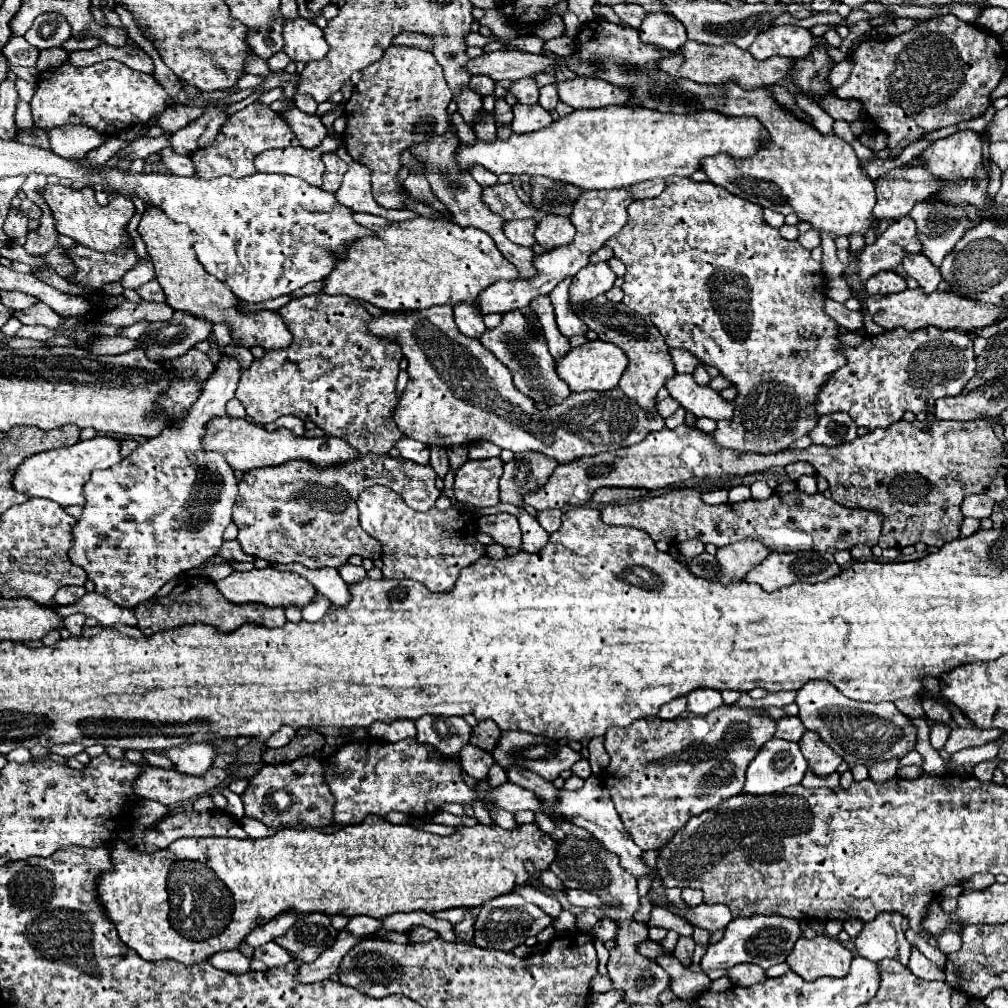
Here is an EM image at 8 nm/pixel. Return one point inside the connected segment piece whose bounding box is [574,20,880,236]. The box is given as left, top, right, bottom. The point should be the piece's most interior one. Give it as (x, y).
(819, 177)

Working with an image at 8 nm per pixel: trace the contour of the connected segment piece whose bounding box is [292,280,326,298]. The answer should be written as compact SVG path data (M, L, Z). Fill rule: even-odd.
M318 280L318 282L310 282L310 284L306 284L304 288L300 288L300 290L296 290L292 296L296 296L296 298L300 298L300 296L304 296L304 294L320 294L322 292L322 288L324 288L324 280Z

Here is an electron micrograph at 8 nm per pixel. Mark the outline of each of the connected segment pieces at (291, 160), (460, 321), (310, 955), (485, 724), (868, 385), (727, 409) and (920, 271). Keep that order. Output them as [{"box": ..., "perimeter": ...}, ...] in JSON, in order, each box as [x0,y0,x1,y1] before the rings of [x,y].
[{"box":[254,134,340,184],"perimeter":[[[328,134],[318,146],[314,148],[284,148],[284,150],[266,150],[254,158],[254,166],[258,172],[278,172],[278,174],[290,174],[306,180],[308,184],[322,184],[322,176],[325,172],[322,166],[322,154],[336,152],[340,148],[340,142],[334,134]]]},{"box":[454,302,486,338],"perimeter":[[[474,302],[472,304],[458,304],[454,308],[454,318],[456,318],[456,326],[464,336],[470,338],[480,338],[486,332],[486,326],[482,322],[482,316],[476,312]]]},{"box":[274,912,338,962],"perimeter":[[[320,912],[300,914],[296,924],[274,942],[294,954],[296,960],[314,962],[324,950],[336,942],[338,932],[330,924],[330,916]]]},{"box":[470,720,500,752],"perimeter":[[[480,720],[470,734],[470,742],[488,752],[492,752],[498,738],[500,738],[500,728],[492,720]]]},{"box":[814,328,976,432],"perimeter":[[[920,328],[916,332],[884,332],[880,336],[866,336],[858,346],[842,346],[846,364],[832,372],[824,386],[818,392],[814,402],[816,416],[846,412],[856,422],[870,432],[876,428],[888,428],[902,418],[904,412],[926,414],[932,410],[938,398],[956,396],[964,390],[968,380],[976,374],[976,360],[972,352],[972,340],[966,332],[956,330],[938,330],[938,328]]]},{"box":[666,374,734,420],"perimeter":[[[676,374],[666,382],[670,396],[682,404],[682,408],[690,410],[698,418],[712,420],[732,420],[734,402],[724,400],[716,390],[708,386],[698,386],[692,376]]]},{"box":[902,254,942,294],"perimeter":[[[924,254],[906,256],[902,266],[904,266],[906,274],[908,274],[910,278],[914,278],[926,294],[932,294],[932,292],[938,288],[940,280],[942,280],[938,268],[936,268]]]}]

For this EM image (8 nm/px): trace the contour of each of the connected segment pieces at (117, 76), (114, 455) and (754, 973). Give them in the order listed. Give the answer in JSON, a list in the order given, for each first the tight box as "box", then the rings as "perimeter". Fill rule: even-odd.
[{"box":[30,60,166,136],"perimeter":[[[104,60],[86,68],[64,62],[56,70],[40,72],[30,106],[34,124],[42,130],[82,124],[102,136],[116,136],[134,124],[144,124],[162,114],[166,110],[166,92],[152,74],[136,72],[116,60]]]},{"box":[12,436,122,506],"perimeter":[[[94,436],[90,440],[78,442],[70,448],[58,448],[30,456],[14,474],[12,486],[26,496],[40,496],[58,502],[60,506],[84,504],[84,484],[88,482],[94,468],[110,468],[122,460],[120,442],[110,436]]]},{"box":[728,964,768,986],"perimeter":[[[736,964],[734,968],[728,970],[728,978],[732,980],[732,984],[750,986],[750,984],[762,982],[768,976],[766,976],[764,968],[758,966],[758,964]]]}]

